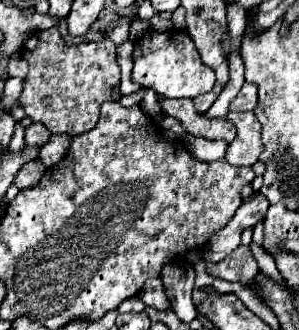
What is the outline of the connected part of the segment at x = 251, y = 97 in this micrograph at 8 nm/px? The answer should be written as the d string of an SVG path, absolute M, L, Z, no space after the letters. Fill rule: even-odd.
M244 82L242 90L238 92L238 96L232 100L230 110L232 112L242 112L242 110L254 110L258 104L258 92L256 86L250 82Z

